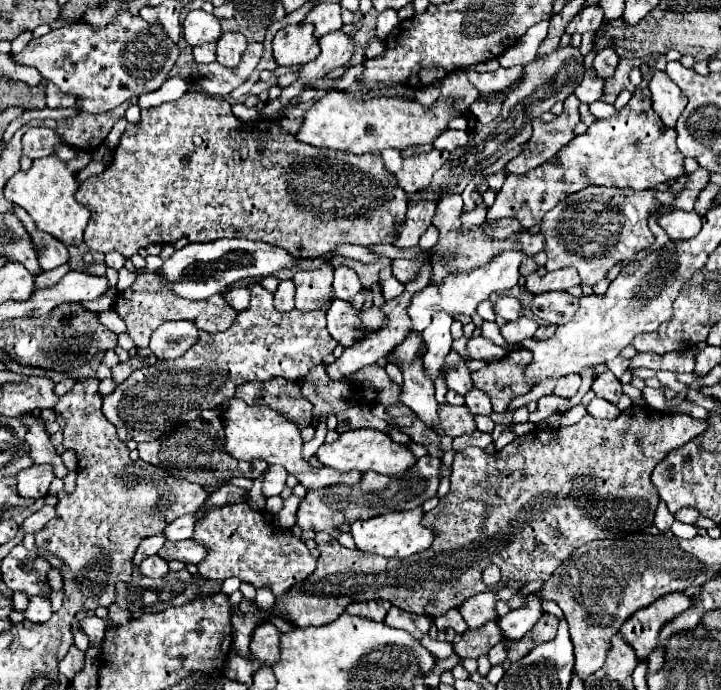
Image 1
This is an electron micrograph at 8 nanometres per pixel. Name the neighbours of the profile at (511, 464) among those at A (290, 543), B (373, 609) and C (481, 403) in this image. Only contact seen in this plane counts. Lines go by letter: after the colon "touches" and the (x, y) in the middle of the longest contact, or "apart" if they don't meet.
A: touches (298, 583)
B: touches (369, 600)
C: apart

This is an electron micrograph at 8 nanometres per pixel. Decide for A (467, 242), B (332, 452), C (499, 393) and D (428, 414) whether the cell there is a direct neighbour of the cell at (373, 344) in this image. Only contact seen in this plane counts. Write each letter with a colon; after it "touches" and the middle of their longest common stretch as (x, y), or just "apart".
A: touches (429, 267)
B: apart
C: apart
D: touches (397, 345)

